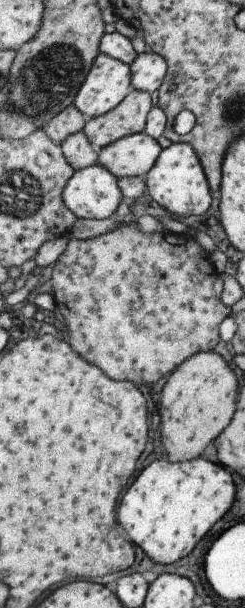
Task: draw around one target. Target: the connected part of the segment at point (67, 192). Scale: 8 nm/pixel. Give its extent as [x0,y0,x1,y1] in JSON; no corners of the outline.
[62,163,122,218]

